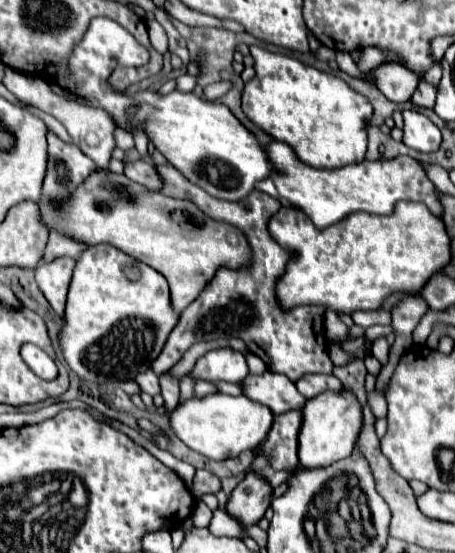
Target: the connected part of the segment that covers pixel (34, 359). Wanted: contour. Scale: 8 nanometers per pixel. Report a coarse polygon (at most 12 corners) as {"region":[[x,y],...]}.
{"region":[[22,346],[22,358],[44,380],[58,376],[54,360],[36,346]]}

